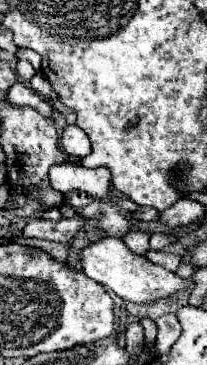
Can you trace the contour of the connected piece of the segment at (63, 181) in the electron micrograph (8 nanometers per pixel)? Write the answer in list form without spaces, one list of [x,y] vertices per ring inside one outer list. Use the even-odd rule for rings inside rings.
[[[58,164],[50,168],[50,184],[54,184],[60,192],[78,190],[98,202],[106,202],[110,198],[112,176],[104,166],[84,168],[80,164]]]

